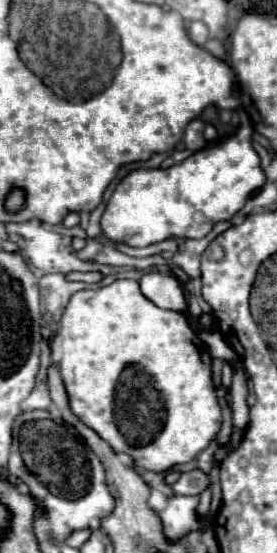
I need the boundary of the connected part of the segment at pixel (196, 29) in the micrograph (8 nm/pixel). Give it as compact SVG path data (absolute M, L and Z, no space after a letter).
M192 22L190 28L188 28L188 36L198 44L198 46L204 46L208 42L208 26L204 22Z

